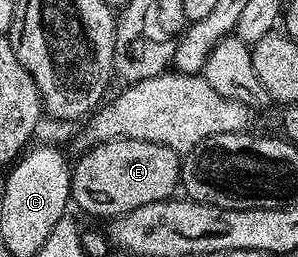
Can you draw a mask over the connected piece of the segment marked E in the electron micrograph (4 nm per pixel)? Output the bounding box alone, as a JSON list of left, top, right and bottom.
[71,138,181,220]

